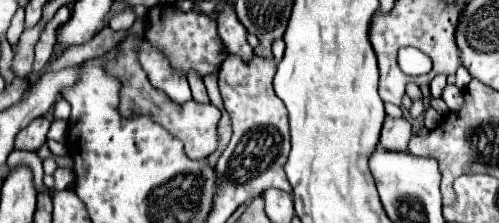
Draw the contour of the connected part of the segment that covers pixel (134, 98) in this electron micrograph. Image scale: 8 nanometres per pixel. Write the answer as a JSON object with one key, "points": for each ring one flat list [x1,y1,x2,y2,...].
{"points":[[129,32,125,36,123,44,117,50,117,56,113,60,109,60,109,64,103,64,105,72,109,76,115,76,121,82,119,112,123,116,129,116,129,108,131,108,135,114,147,114,151,120,161,124,165,130,169,130,175,138,179,138,183,142,185,154,191,160,207,158,217,148,217,138,219,138,217,136,217,124,219,124,221,112,213,104,199,104,195,100,189,100,185,104,175,104,169,96,165,96,165,92,153,88,147,74,143,72,143,68,141,68,141,64,137,60,137,50,141,46,141,40,143,40,143,36]]}

